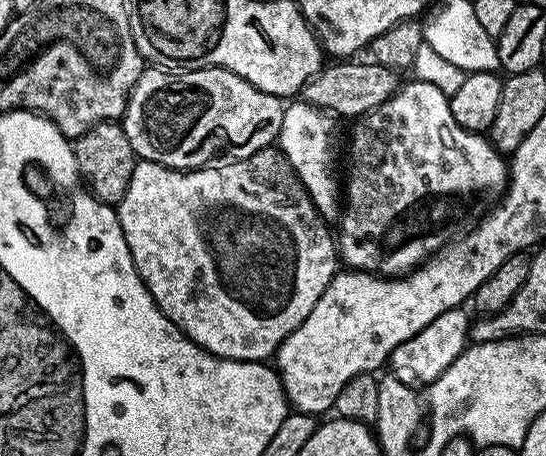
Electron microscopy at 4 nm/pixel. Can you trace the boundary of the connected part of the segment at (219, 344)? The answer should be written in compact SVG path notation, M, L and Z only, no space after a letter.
M281 147L262 148L243 160L235 159L234 164L222 164L219 168L207 166L179 170L166 168L163 164L138 160L132 170L132 182L124 194L124 198L116 206L118 221L124 234L124 242L128 242L128 250L132 254L132 262L144 282L144 286L152 294L156 306L173 324L178 327L192 342L196 342L206 352L219 356L222 360L257 360L266 362L277 353L278 348L312 314L320 294L332 282L334 273L340 268L340 249L332 235L332 228L316 210L308 190L300 182L292 162L282 152Z

